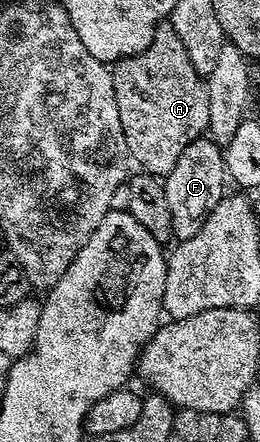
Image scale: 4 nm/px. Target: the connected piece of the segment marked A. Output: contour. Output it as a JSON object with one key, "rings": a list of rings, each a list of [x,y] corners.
{"rings":[[[161,25],[142,53],[115,60],[111,73],[118,121],[122,121],[128,155],[133,160],[136,158],[147,174],[167,176],[178,157],[182,157],[182,149],[201,138],[214,119],[201,72],[190,61],[178,33],[174,33],[171,26]]]}

